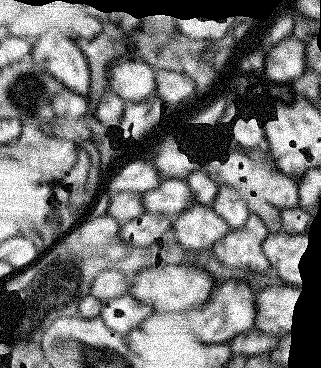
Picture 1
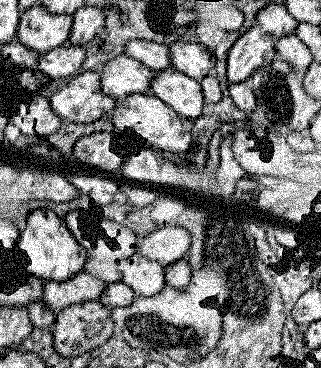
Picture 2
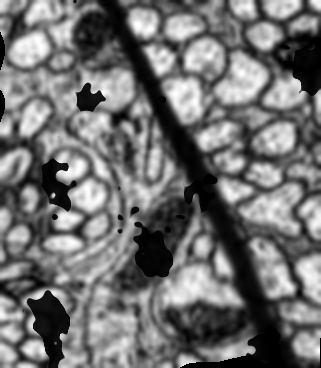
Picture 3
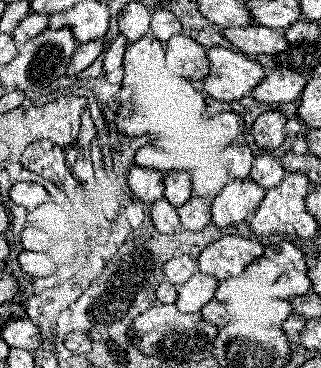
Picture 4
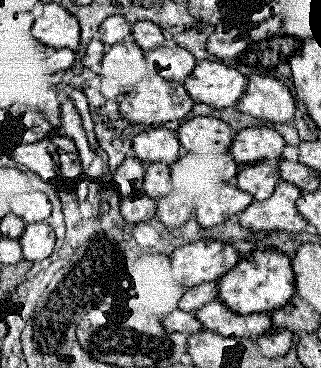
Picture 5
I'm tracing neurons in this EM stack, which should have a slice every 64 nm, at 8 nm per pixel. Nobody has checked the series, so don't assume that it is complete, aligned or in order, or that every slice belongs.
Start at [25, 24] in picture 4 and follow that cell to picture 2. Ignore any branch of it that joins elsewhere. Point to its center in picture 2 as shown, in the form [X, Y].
[291, 48]

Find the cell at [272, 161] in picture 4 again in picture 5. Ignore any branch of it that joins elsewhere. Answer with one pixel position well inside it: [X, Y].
[259, 178]

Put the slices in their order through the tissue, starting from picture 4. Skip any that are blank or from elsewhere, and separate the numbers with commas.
4, 3, 2, 1, 5

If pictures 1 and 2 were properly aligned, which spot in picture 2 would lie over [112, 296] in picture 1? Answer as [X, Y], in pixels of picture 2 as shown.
[161, 262]

